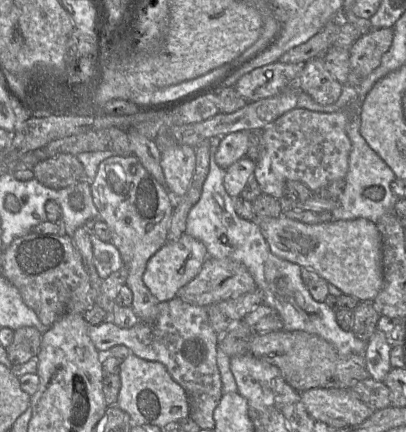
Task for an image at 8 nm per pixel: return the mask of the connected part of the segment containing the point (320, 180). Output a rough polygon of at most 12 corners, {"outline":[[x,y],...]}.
{"outline":[[294,108],[264,128],[253,173],[280,200],[344,179],[346,111]]}

